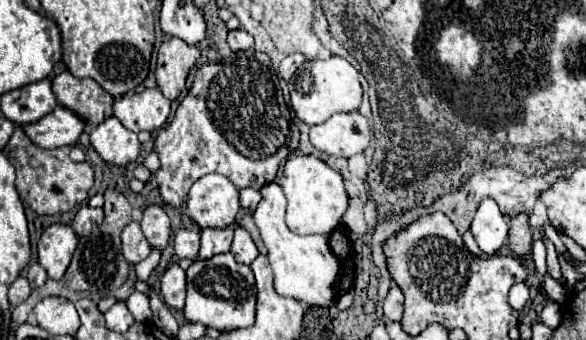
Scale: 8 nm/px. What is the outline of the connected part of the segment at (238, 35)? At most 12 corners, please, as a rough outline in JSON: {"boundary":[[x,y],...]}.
{"boundary":[[245,28],[229,32],[227,44],[233,52],[249,50],[253,38]]}

